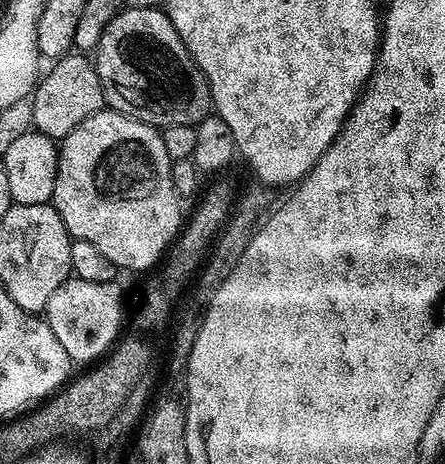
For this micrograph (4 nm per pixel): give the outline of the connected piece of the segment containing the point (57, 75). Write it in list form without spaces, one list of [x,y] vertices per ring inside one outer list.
[[[76,51],[69,52],[67,57],[59,58],[53,65],[56,66],[49,71],[48,75],[46,73],[39,80],[30,98],[33,107],[33,126],[37,133],[45,133],[46,136],[53,139],[62,139],[66,135],[70,135],[70,131],[74,131],[74,127],[78,127],[78,123],[82,123],[82,119],[90,119],[90,115],[105,108],[104,92],[95,64],[89,58],[87,61],[86,58],[79,57]]]

